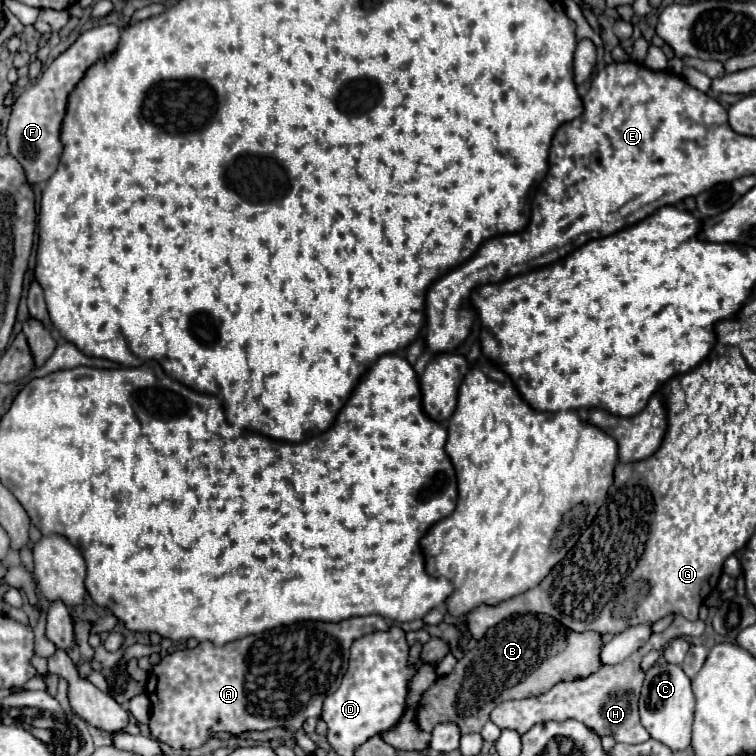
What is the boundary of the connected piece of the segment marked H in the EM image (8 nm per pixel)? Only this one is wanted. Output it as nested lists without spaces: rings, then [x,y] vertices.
[[[676,614],[672,624],[660,632],[652,634],[650,640],[632,652],[624,662],[616,666],[602,666],[598,672],[592,676],[586,676],[584,680],[570,680],[570,682],[560,682],[554,688],[550,688],[546,694],[534,696],[534,698],[524,698],[524,700],[510,700],[500,706],[496,706],[490,714],[490,720],[500,728],[512,728],[520,734],[528,732],[534,724],[546,722],[546,720],[578,720],[590,730],[594,730],[598,736],[612,736],[616,742],[624,744],[640,744],[650,738],[646,728],[640,722],[638,714],[638,696],[644,680],[644,672],[640,668],[640,660],[650,652],[650,650],[664,650],[664,646],[678,638],[678,636],[700,636],[704,632],[704,622],[702,620],[686,620],[684,616]]]

